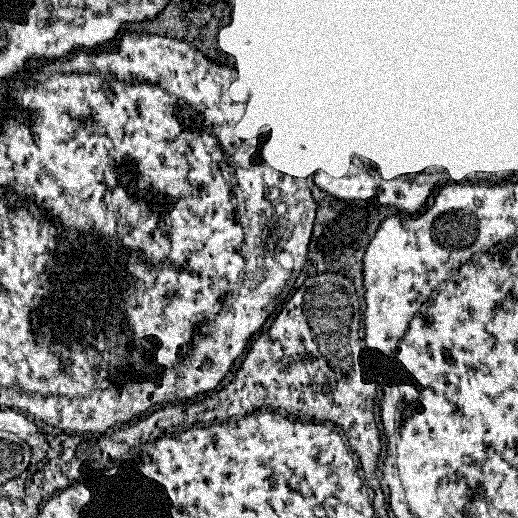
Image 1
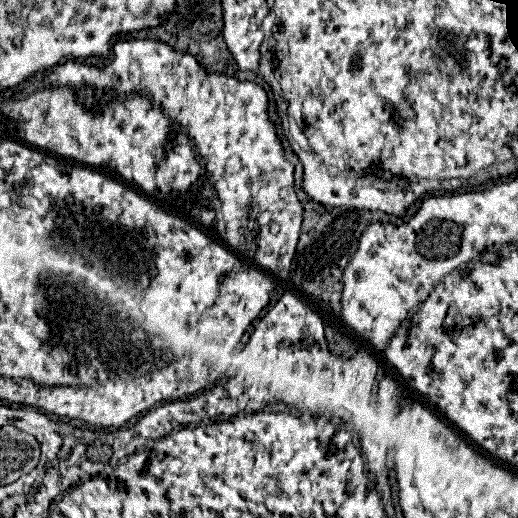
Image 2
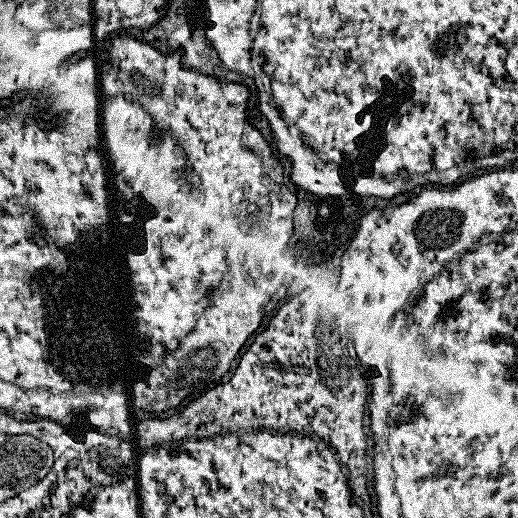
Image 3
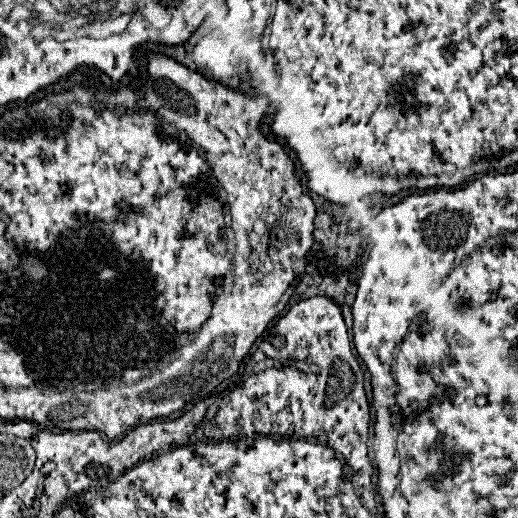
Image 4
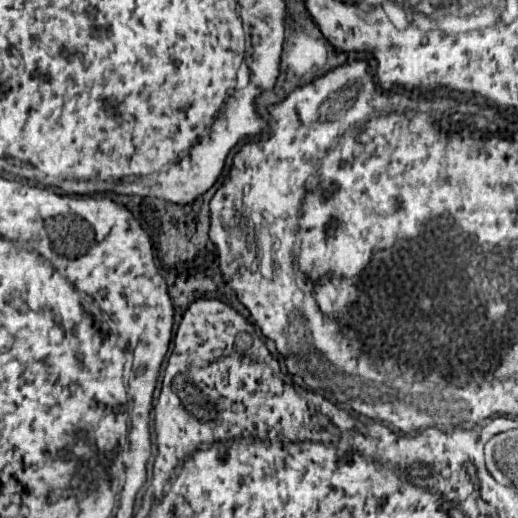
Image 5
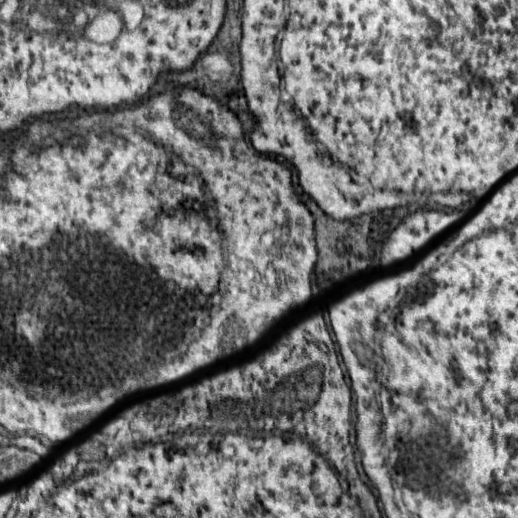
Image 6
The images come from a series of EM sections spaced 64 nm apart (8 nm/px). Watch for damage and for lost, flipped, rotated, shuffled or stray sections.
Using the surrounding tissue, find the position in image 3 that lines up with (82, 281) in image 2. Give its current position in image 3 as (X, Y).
(92, 302)

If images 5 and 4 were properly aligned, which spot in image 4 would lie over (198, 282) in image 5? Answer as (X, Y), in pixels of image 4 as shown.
(323, 286)

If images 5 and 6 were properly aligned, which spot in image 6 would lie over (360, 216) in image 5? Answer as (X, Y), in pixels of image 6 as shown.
(165, 229)

